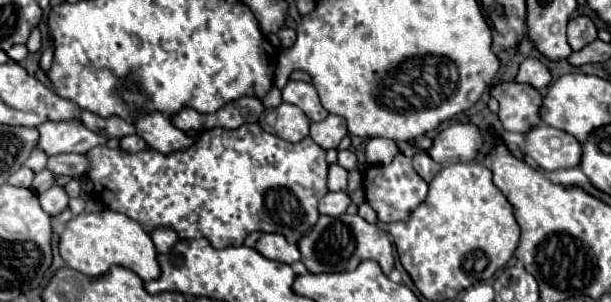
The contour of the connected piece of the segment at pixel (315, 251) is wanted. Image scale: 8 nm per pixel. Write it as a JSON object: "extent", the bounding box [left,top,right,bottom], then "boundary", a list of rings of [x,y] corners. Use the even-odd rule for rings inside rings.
{"extent":[298,214,394,276],"boundary":[[[342,214],[342,216],[320,216],[312,232],[298,242],[302,262],[312,274],[320,272],[344,272],[354,270],[362,260],[376,260],[382,272],[388,276],[394,268],[394,246],[388,234],[376,226],[360,218],[358,214]]]}

